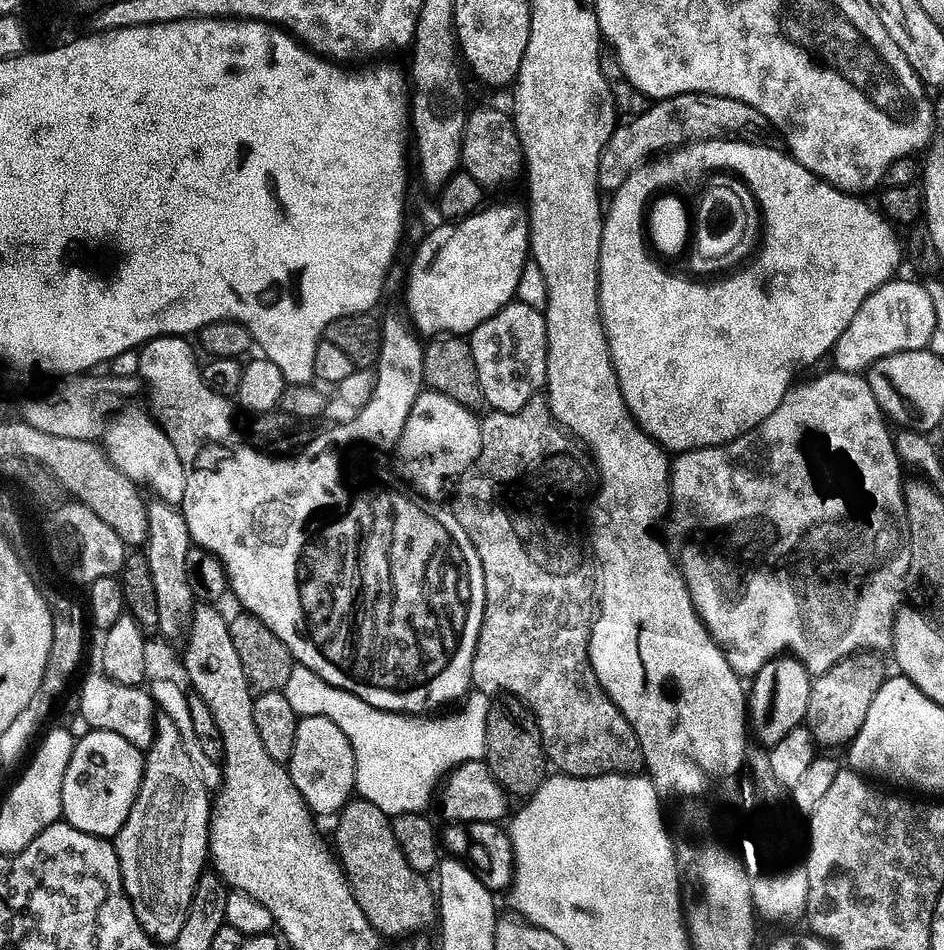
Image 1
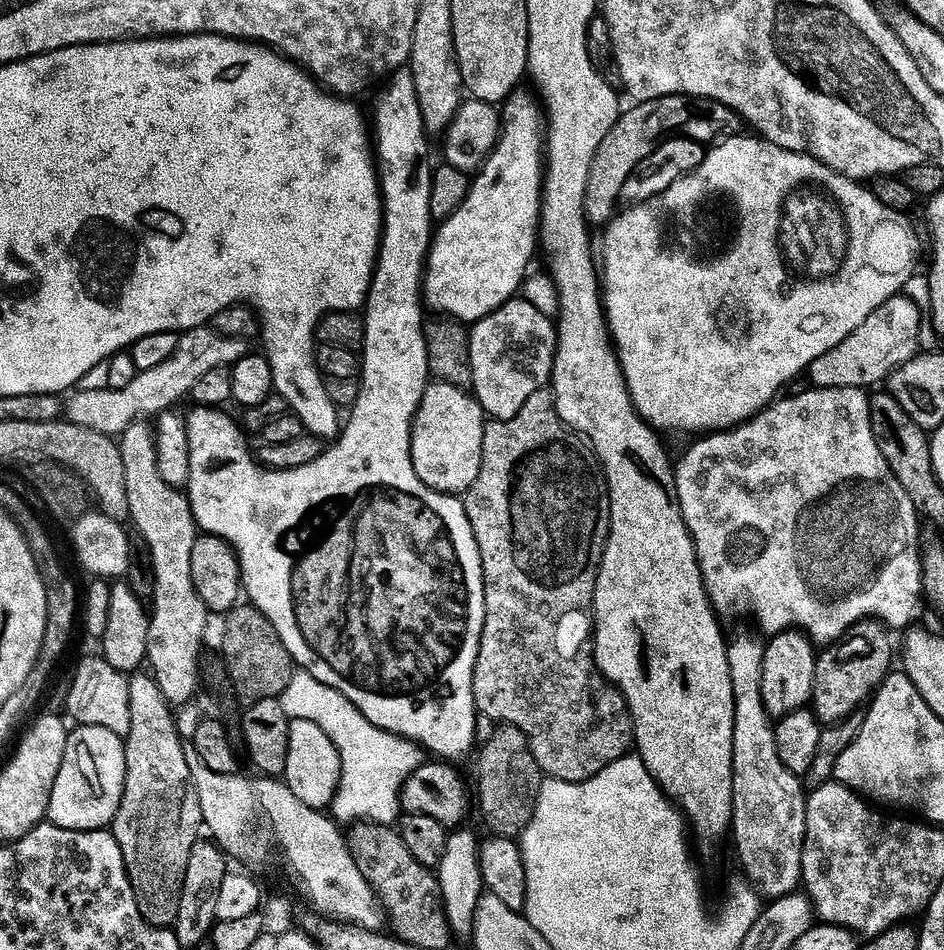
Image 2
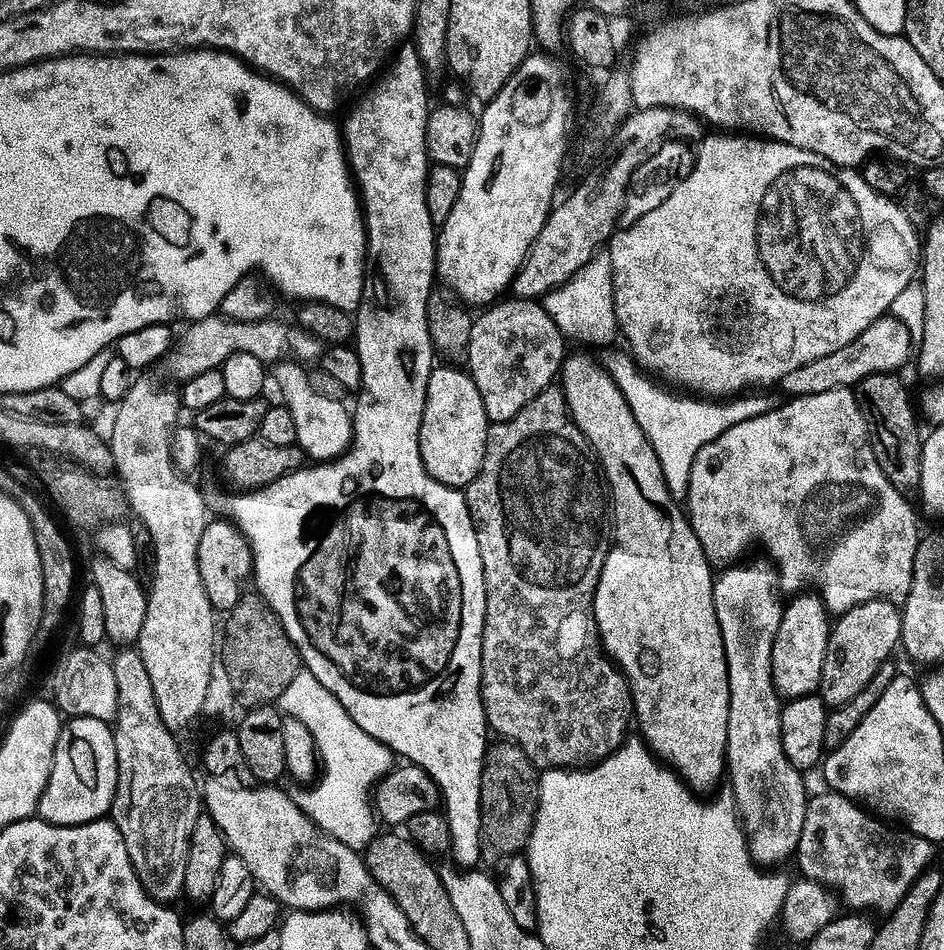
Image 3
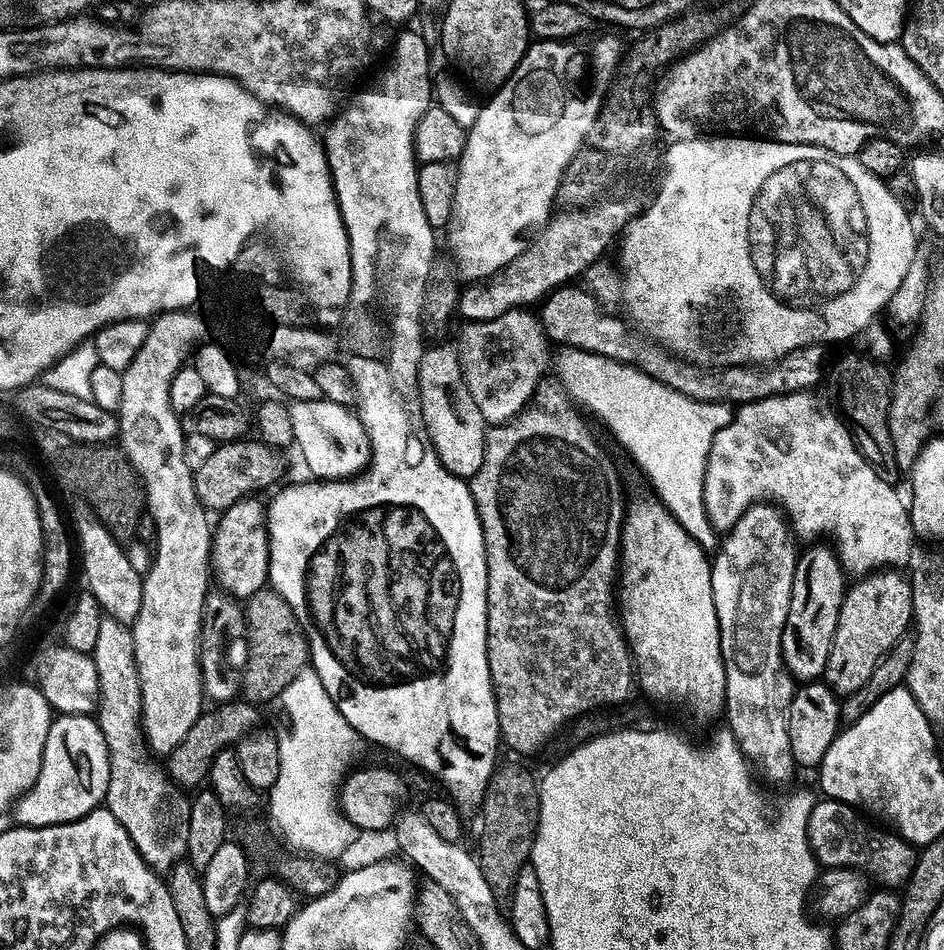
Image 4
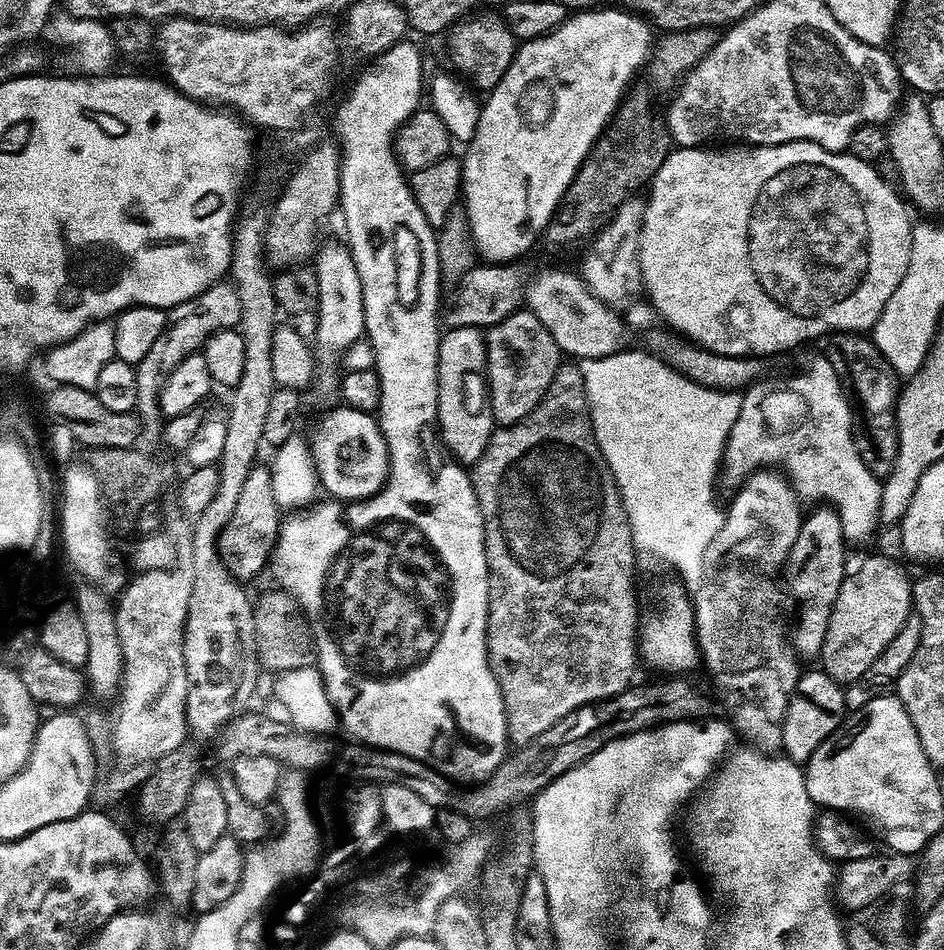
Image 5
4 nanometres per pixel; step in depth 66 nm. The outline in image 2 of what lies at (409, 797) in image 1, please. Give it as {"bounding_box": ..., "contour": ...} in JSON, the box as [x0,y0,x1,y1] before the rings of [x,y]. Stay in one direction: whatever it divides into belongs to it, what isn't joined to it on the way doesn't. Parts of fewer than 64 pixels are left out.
{"bounding_box":[278,671,422,826],"contour":[[[297,671],[278,699],[289,720],[309,719],[317,723],[337,747],[341,756],[341,780],[330,807],[331,815],[344,826],[357,822],[395,825],[402,815],[400,794],[404,783],[422,764],[421,749],[411,740],[374,726],[374,722],[357,710],[354,702],[318,682],[309,672]]]}

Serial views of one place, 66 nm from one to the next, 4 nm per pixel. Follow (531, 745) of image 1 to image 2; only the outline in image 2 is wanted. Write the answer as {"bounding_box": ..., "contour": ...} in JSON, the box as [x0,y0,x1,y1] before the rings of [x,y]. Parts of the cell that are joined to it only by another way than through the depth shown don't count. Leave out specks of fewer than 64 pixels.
{"bounding_box":[476,726,546,838],"contour":[[[507,726],[495,730],[488,745],[479,749],[480,761],[476,764],[476,772],[480,775],[476,780],[480,786],[480,810],[491,835],[520,838],[534,818],[546,772],[540,769],[537,753],[530,750],[528,736],[522,734],[522,730]]]}

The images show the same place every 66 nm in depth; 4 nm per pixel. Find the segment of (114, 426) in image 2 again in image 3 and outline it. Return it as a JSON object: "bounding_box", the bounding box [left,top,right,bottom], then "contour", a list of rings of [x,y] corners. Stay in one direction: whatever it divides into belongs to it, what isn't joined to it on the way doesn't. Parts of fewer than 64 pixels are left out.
{"bounding_box":[166,315,326,384],"contour":[[[220,315],[208,316],[206,319],[193,321],[181,340],[173,347],[166,358],[166,365],[171,374],[185,384],[201,374],[219,371],[223,369],[226,361],[234,354],[248,353],[258,358],[265,364],[276,364],[285,359],[289,350],[294,351],[293,356],[297,361],[304,364],[321,361],[326,352],[326,346],[322,341],[301,328],[290,330],[278,318],[263,320],[262,323],[234,323],[225,320]]]}

